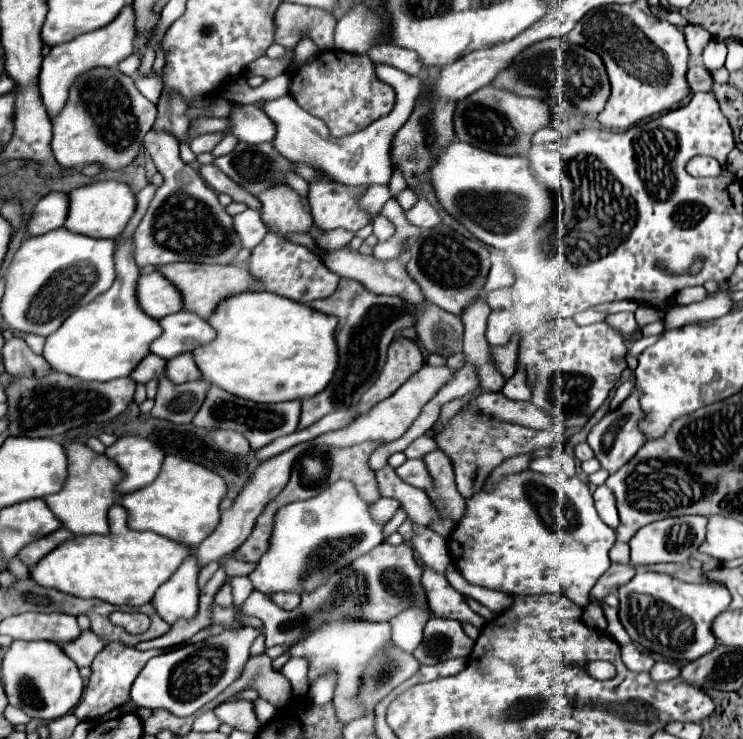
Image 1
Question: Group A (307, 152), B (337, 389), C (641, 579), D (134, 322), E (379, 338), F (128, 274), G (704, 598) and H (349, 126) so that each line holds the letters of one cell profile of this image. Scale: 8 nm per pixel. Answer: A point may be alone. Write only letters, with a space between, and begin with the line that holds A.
A
B E
C G
D F
H

